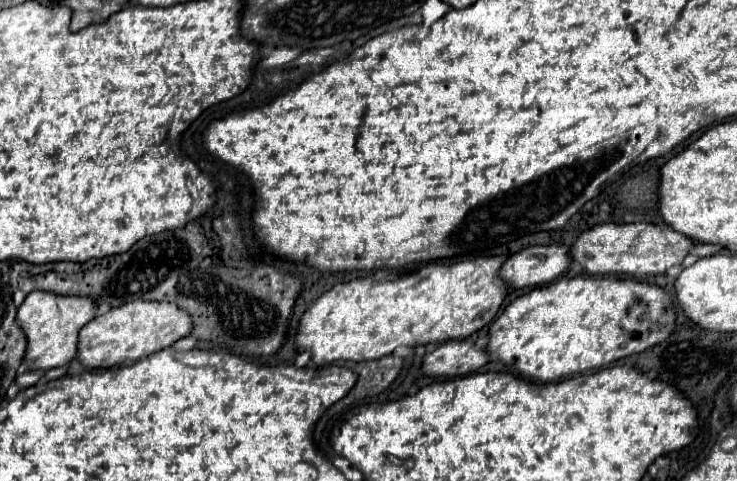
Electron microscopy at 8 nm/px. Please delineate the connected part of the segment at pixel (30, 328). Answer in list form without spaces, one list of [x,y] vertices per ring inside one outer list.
[[[32,291],[18,307],[18,325],[26,335],[28,371],[48,371],[66,365],[76,357],[76,339],[80,327],[94,317],[94,305],[86,297],[62,297],[44,291]]]

